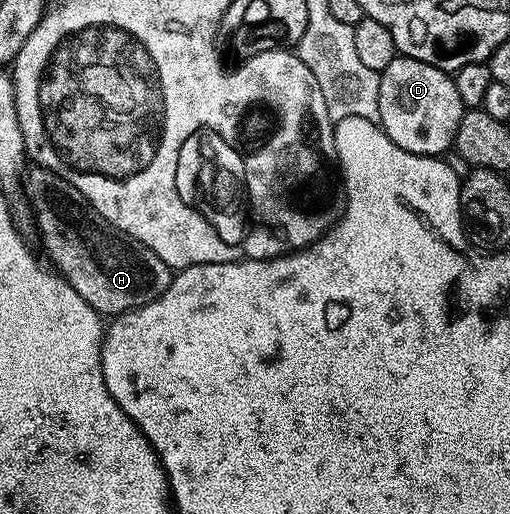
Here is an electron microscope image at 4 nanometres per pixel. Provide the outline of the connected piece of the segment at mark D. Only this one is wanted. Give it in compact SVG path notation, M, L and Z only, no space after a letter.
M397 55L380 73L378 121L388 139L404 151L412 151L421 157L442 157L445 149L449 150L454 144L463 112L454 78L445 69Z

